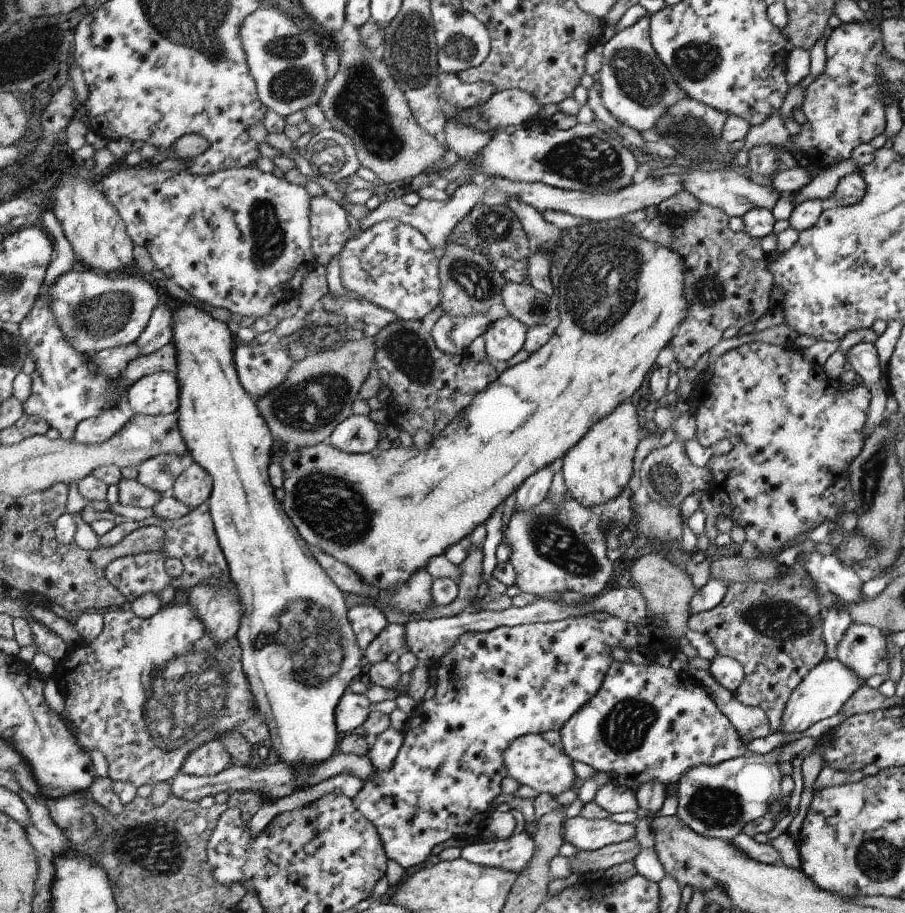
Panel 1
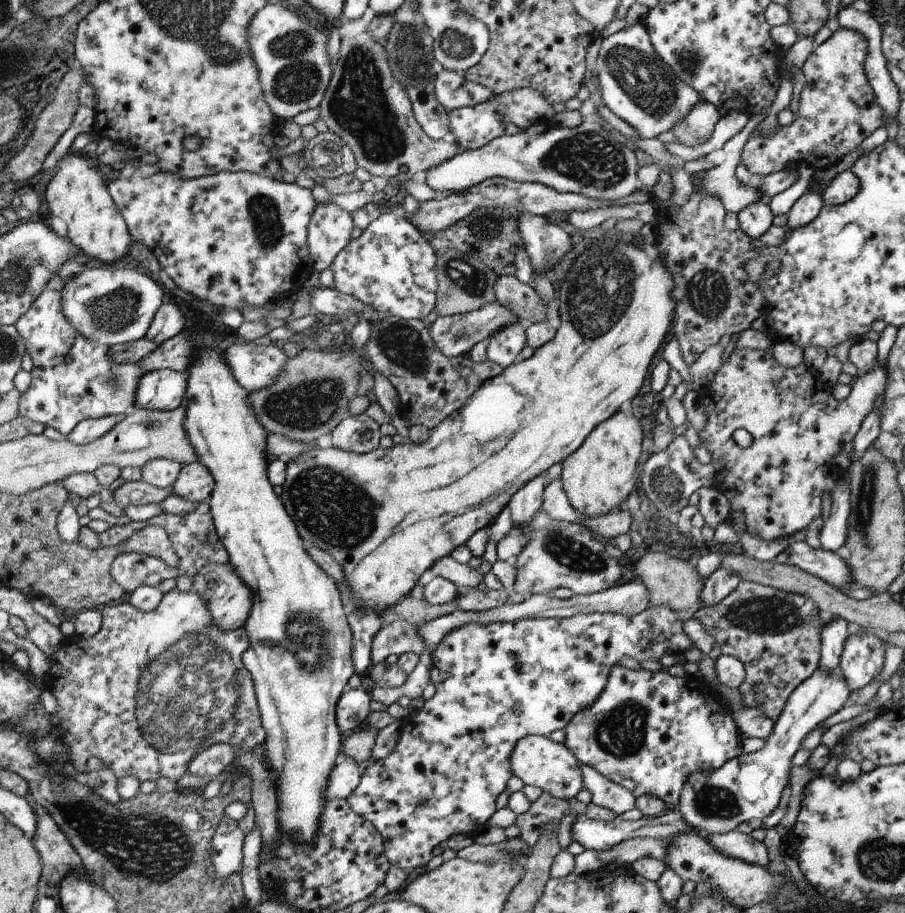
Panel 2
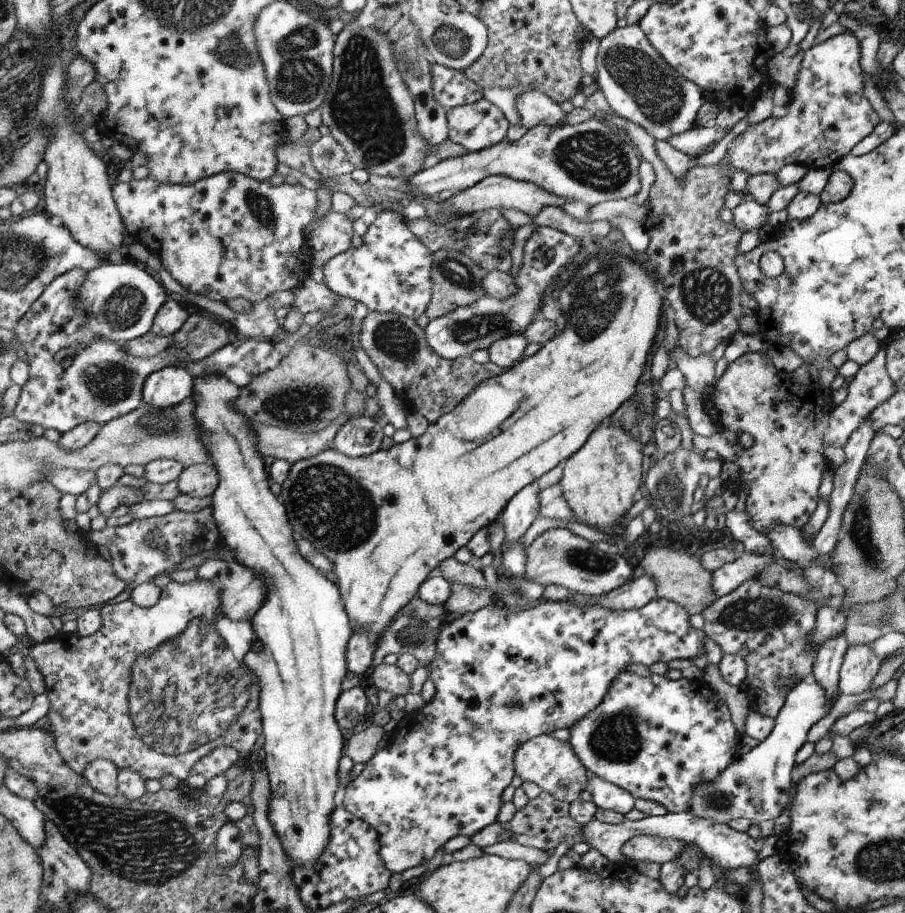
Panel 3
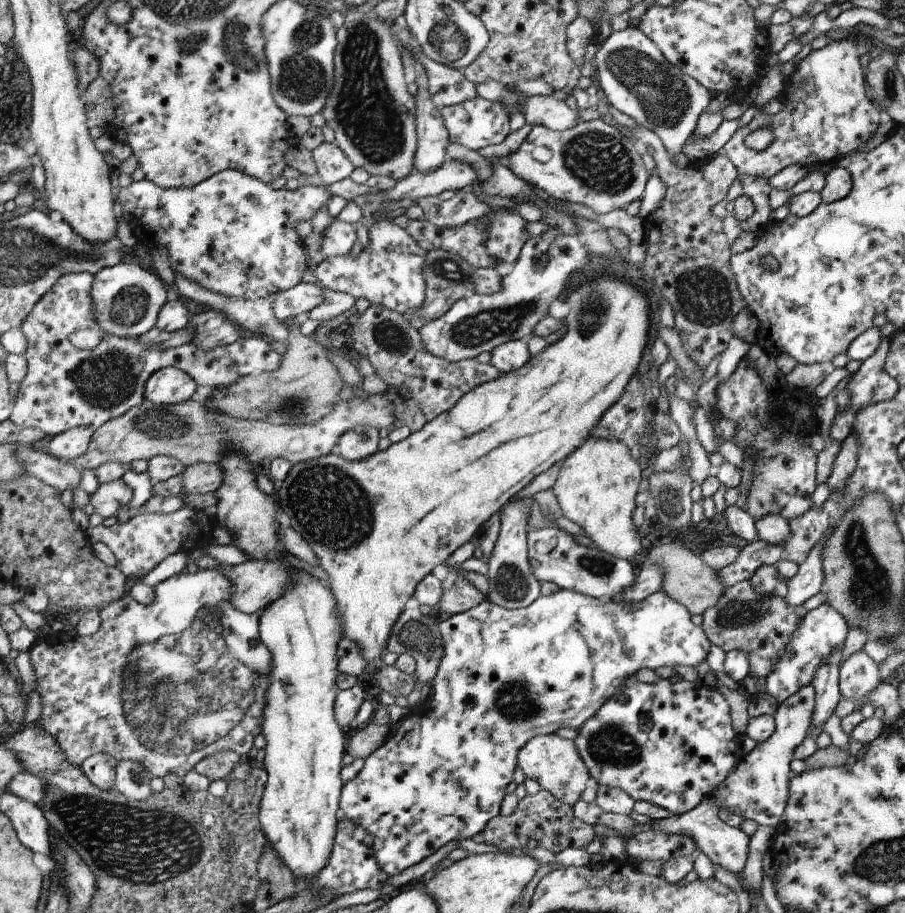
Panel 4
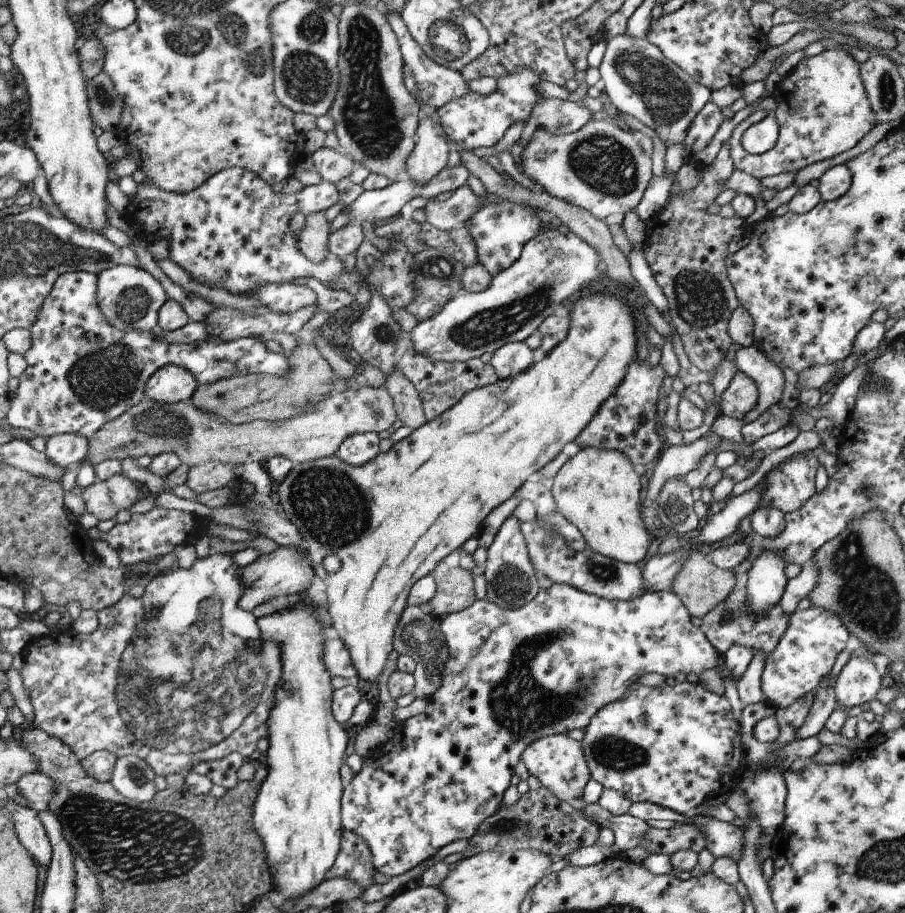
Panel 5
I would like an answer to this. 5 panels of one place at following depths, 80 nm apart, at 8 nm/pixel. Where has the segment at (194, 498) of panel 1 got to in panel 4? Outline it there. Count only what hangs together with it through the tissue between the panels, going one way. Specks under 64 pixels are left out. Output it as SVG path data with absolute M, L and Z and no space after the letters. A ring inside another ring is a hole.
M196 463L186 466L182 476L183 490L186 494L214 493L224 482L224 470L218 463Z

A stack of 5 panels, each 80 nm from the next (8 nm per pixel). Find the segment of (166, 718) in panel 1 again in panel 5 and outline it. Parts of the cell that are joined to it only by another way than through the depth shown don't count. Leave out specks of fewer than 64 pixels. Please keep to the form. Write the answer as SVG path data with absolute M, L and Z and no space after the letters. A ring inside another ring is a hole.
M210 552L206 558L196 558L189 569L179 568L176 571L154 576L148 582L144 594L140 598L134 598L129 593L124 594L116 604L98 611L99 626L91 634L75 635L70 630L62 632L60 636L54 636L54 638L45 636L32 639L29 647L21 653L24 658L24 667L19 670L23 686L28 690L34 708L35 718L32 724L46 732L46 735L60 738L66 746L72 748L72 752L80 758L80 761L104 748L117 757L134 756L134 752L138 752L139 758L151 764L154 773L162 777L169 774L185 776L199 763L222 760L232 752L239 753L244 759L250 757L257 750L258 741L270 736L268 718L270 718L270 712L274 710L276 691L280 686L282 676L282 648L274 640L262 639L260 620L264 616L294 608L296 604L310 602L310 600L305 593L285 595L266 600L252 611L242 610L238 605L238 600L241 600L242 594L246 592L246 584L242 584L242 580L240 580L240 566L234 562L233 557L232 553ZM160 678L162 678L162 682L168 680L166 682L168 696L164 696L164 698L162 698Z

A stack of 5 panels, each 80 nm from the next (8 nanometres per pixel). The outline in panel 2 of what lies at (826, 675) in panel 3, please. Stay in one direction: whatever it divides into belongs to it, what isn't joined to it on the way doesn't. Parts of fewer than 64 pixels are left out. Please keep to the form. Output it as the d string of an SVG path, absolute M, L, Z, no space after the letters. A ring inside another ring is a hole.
M834 617L821 628L821 659L818 669L831 673L839 666L841 654L848 638L848 621Z

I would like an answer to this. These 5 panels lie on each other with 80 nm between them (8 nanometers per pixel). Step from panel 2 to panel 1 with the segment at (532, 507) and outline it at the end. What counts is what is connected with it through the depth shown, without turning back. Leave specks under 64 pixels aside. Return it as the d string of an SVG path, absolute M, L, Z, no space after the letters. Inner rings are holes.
M548 465L530 475L515 492L517 496L515 508L527 509L541 503L550 490L553 474L553 468Z

